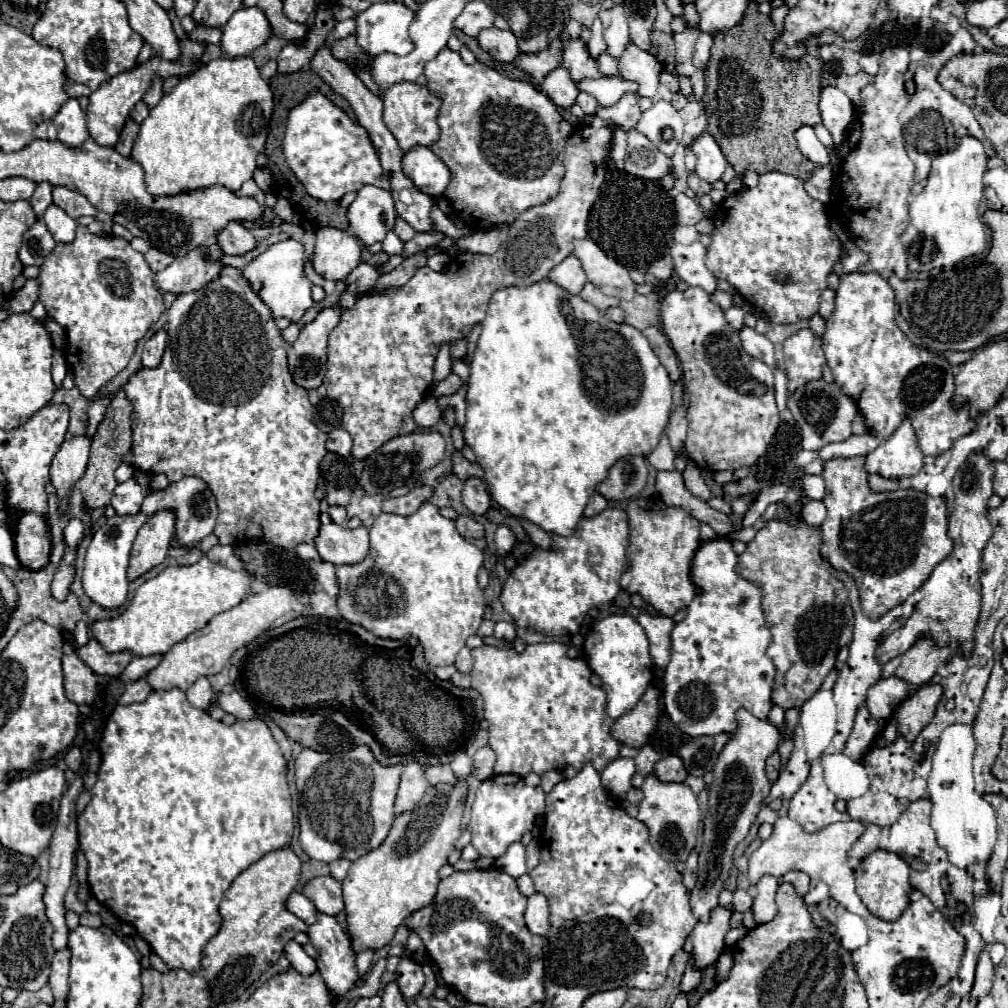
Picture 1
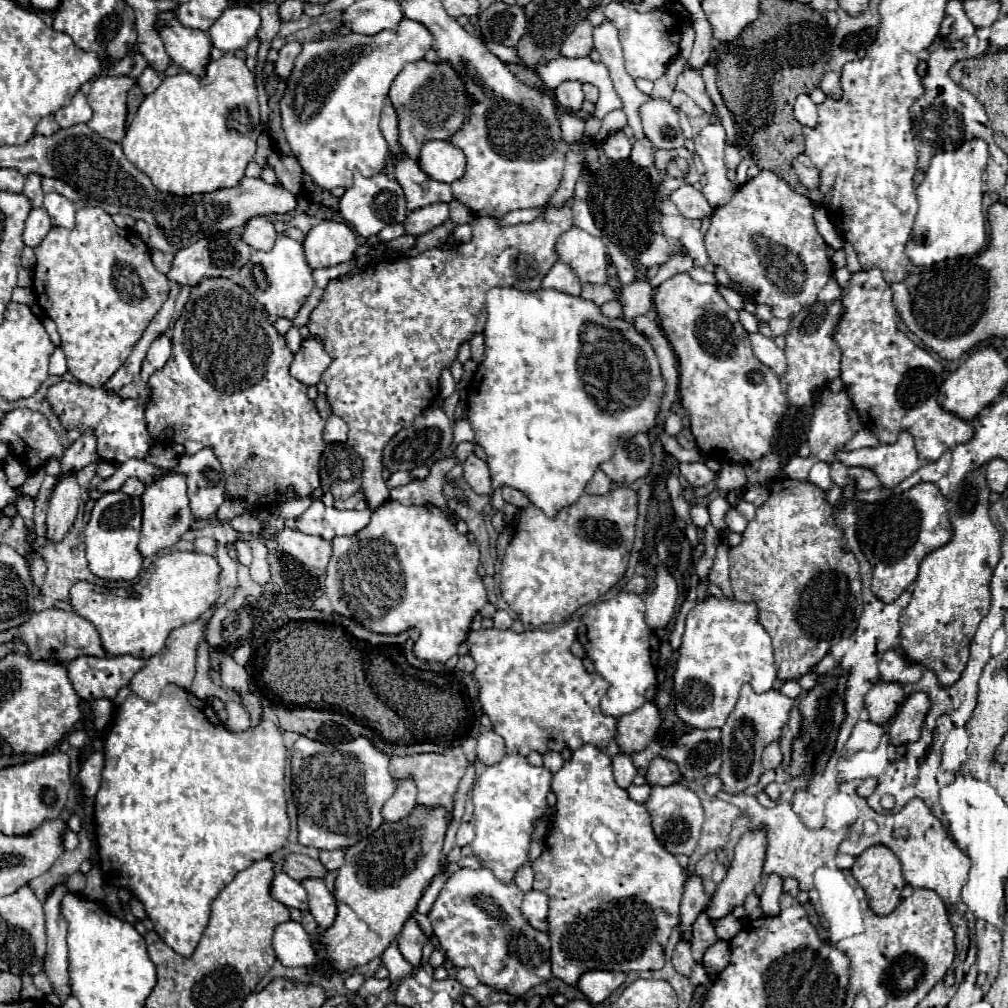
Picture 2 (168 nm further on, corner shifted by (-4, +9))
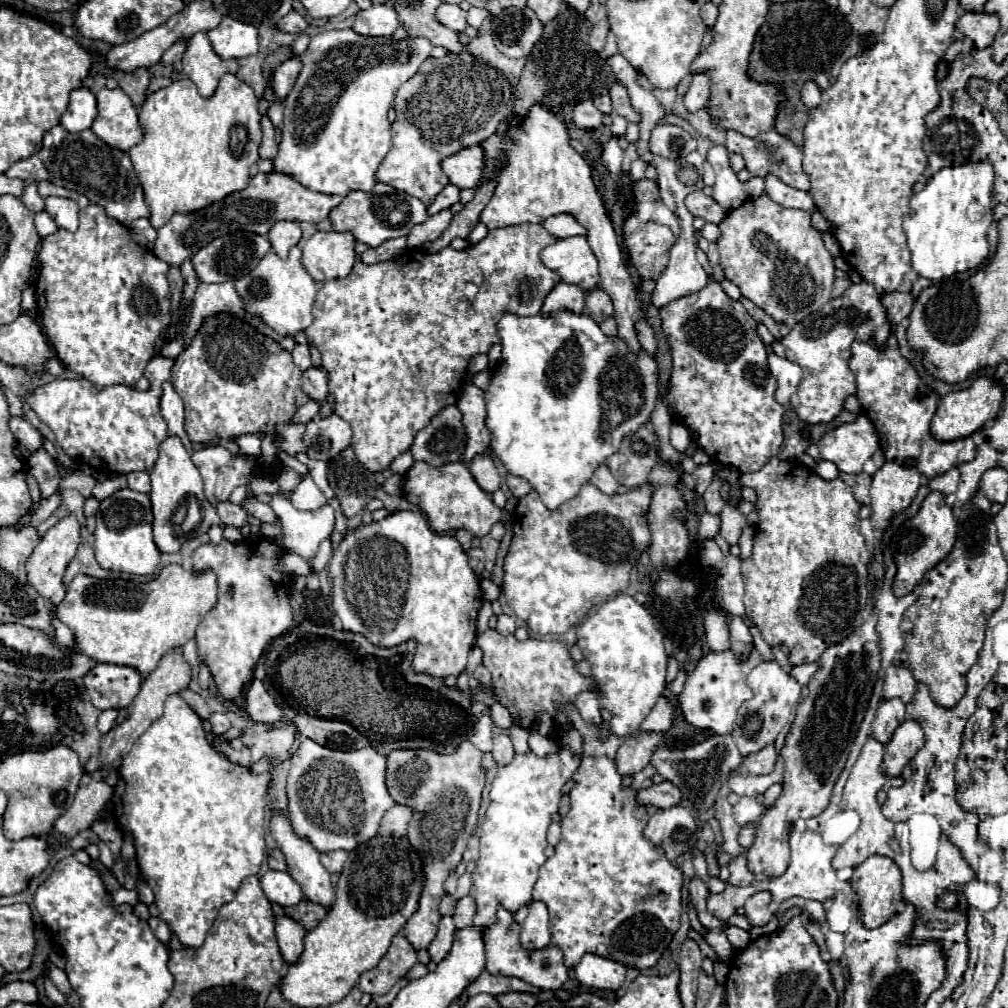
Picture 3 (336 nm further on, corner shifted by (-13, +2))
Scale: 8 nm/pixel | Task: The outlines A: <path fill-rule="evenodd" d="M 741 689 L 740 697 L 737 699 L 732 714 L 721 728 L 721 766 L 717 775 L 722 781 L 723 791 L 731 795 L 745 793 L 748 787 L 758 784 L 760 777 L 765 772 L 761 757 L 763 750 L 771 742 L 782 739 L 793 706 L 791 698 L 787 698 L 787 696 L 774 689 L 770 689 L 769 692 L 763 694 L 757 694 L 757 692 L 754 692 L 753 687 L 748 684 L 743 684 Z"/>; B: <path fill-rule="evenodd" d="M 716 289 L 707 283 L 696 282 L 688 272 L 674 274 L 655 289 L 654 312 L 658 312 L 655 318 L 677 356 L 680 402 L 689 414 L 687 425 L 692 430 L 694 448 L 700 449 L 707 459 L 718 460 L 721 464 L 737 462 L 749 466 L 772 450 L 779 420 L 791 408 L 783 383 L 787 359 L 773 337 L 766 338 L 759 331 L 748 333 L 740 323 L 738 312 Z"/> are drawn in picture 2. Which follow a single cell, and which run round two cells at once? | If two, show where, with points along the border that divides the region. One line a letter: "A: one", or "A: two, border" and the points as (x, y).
A: one
B: two, border (749, 333), (748, 338), (753, 353), (782, 379)

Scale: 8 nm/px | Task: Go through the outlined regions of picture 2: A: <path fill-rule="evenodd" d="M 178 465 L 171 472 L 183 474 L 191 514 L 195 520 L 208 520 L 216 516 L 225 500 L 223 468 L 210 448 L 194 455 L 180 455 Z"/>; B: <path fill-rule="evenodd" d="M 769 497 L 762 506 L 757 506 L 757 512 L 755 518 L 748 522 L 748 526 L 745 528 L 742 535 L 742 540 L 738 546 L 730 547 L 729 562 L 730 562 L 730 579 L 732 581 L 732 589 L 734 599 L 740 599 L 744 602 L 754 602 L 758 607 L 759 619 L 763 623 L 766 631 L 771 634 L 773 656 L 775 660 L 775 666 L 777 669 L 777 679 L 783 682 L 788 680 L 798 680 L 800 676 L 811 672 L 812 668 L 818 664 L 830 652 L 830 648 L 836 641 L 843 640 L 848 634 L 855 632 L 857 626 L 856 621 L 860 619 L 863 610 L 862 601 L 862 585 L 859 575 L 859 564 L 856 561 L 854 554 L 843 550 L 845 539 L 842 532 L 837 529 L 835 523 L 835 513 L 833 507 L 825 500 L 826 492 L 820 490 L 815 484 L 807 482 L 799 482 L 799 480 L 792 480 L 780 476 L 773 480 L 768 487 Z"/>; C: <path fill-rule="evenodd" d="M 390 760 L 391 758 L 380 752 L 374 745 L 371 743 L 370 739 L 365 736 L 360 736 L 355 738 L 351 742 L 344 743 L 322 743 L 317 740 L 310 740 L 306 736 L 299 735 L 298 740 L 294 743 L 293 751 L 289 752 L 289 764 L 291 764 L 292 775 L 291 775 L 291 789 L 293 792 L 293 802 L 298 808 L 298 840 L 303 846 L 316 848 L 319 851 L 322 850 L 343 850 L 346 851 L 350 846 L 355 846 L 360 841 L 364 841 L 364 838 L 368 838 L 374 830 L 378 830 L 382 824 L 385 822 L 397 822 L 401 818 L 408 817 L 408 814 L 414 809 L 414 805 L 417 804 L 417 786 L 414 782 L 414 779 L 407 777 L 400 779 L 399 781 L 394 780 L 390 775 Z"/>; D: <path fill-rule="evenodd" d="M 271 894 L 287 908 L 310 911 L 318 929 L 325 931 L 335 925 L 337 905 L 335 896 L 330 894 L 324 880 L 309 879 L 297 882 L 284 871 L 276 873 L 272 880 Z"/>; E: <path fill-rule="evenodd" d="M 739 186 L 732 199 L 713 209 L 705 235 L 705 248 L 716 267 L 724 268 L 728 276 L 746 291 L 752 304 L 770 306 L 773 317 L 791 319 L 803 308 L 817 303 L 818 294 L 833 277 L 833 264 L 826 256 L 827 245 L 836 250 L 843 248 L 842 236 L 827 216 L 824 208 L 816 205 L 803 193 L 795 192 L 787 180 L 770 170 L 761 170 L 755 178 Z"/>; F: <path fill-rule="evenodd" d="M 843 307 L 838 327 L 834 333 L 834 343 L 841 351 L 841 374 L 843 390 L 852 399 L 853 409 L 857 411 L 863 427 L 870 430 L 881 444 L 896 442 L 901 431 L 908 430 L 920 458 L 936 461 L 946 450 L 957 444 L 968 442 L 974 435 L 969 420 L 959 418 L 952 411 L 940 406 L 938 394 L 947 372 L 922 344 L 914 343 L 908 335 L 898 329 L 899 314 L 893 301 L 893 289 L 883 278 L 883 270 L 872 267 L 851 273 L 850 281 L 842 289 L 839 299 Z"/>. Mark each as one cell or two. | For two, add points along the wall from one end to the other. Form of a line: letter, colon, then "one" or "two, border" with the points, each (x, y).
A: one
B: one
C: two, border (397, 781), (392, 795), (382, 806), (381, 813), (385, 821)
D: two, border (301, 882), (307, 894), (309, 910)
E: two, border (815, 206), (813, 214), (815, 224), (821, 238), (827, 244)
F: one

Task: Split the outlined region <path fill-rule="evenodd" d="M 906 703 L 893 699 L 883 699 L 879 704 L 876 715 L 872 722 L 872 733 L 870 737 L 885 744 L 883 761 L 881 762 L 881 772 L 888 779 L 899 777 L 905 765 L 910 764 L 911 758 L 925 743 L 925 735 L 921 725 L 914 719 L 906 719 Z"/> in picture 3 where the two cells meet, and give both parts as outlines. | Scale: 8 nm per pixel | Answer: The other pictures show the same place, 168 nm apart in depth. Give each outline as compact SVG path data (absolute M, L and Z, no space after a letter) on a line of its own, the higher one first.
M898 698L883 699L872 722L870 737L879 743L888 743L897 727L906 720L905 705L906 703L898 700Z
M906 719L897 727L893 737L885 744L881 772L888 779L899 777L905 765L925 743L921 725L914 719Z

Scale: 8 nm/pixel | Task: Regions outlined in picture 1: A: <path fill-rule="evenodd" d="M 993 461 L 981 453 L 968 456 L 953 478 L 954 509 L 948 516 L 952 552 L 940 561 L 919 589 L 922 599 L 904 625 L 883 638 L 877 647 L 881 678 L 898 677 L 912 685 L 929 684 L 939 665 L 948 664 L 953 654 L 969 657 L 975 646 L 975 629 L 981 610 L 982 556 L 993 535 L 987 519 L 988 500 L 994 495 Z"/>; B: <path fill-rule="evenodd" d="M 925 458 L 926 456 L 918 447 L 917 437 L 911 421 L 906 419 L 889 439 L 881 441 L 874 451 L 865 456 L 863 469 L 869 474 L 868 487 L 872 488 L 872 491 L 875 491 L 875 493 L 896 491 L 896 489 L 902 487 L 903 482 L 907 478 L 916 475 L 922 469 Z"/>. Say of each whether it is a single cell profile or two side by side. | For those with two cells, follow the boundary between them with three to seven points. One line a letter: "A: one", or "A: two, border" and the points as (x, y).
A: two, border (953, 653), (947, 646), (937, 646), (930, 638), (920, 637), (904, 652), (881, 664)
B: two, border (869, 474), (875, 473), (886, 478), (896, 478), (902, 482)

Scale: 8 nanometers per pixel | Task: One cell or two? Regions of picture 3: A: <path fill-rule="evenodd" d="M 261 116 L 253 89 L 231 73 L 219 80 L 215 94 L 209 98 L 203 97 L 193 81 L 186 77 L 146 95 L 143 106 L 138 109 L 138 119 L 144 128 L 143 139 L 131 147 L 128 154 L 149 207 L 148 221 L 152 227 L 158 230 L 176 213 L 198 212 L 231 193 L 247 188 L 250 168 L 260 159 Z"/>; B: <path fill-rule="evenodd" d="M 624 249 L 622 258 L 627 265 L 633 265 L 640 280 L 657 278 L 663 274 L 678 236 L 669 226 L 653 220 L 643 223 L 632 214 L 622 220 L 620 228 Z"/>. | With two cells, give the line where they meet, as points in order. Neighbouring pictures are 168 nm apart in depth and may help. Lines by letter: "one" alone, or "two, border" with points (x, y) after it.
A: one
B: one

